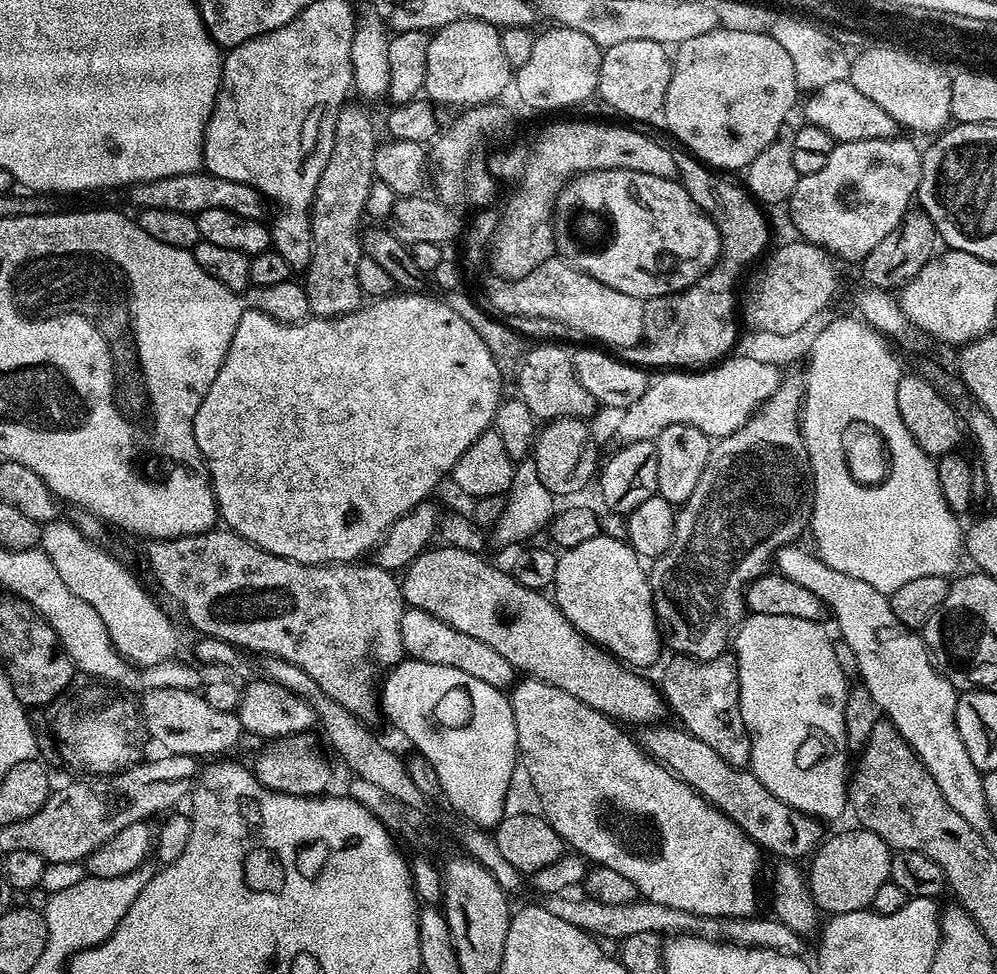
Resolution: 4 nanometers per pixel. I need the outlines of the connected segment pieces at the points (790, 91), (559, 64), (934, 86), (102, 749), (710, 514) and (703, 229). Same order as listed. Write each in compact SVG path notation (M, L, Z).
M717 26L710 34L702 34L699 38L690 38L690 42L682 42L675 49L672 61L672 77L670 78L670 86L666 90L662 117L664 116L665 122L668 123L669 130L688 147L685 149L697 160L716 170L724 170L720 168L744 170L747 169L750 162L754 162L754 158L758 158L758 154L762 154L762 150L766 150L766 146L770 146L776 141L776 137L781 135L783 128L780 127L783 126L784 119L791 114L792 107L796 104L796 95L798 95L798 89L794 62L790 62L790 54L786 54L786 50L782 50L782 46L778 46L778 42L774 38L766 33L748 34L745 31L728 30Z
M552 26L549 32L535 37L533 50L526 64L515 69L516 80L528 110L556 112L559 108L572 108L584 104L597 95L600 86L600 57L602 50L594 38L586 38L573 28Z
M870 52L856 62L855 71L852 74L855 77L853 86L861 94L866 94L870 102L878 102L878 106L882 106L882 110L886 110L886 114L890 114L890 118L894 118L901 129L909 128L912 132L939 134L949 127L952 120L952 107L950 106L952 76L941 69L938 63L928 67L909 60L906 56L899 56L895 52Z
M80 674L73 679L71 686L68 687L68 691L64 695L58 697L58 699L49 704L46 709L46 715L48 715L48 728L52 731L52 740L56 743L56 748L60 751L60 756L73 768L74 771L80 772L76 774L83 774L88 778L107 778L109 776L117 776L119 772L126 772L129 768L136 767L137 764L141 763L145 759L144 756L144 740L149 739L147 728L144 727L144 714L139 703L136 704L131 700L129 693L125 689L107 681L101 680L95 676L89 676L87 674Z
M785 379L780 389L772 395L762 407L757 408L754 415L744 423L734 434L719 437L713 443L712 453L708 455L706 466L702 470L702 478L698 478L698 486L694 486L694 494L686 503L679 505L676 512L676 525L672 531L672 544L667 548L659 560L650 568L650 583L652 585L652 609L656 611L656 622L660 630L661 641L673 648L673 653L689 657L694 660L713 660L725 655L730 641L738 625L745 619L744 589L754 578L761 576L773 563L774 554L782 546L799 541L800 535L805 535L806 525L810 520L810 465L808 452L804 448L804 438L800 434L800 410L802 407L802 388L799 383Z
M615 168L614 170L598 170L597 172L583 172L572 177L556 196L553 234L556 236L555 255L565 264L580 272L586 273L590 278L618 290L622 294L630 294L641 298L657 296L663 298L669 292L685 292L698 278L702 278L716 265L716 259L720 257L720 231L716 229L716 223L708 217L701 208L686 194L686 190L676 180L668 180L664 176L654 174L638 174L629 168Z

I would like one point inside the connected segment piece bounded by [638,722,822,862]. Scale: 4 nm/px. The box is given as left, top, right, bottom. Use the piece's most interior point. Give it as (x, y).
(774, 825)

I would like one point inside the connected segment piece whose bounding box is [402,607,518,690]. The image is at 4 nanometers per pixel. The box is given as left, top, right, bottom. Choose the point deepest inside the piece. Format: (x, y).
(425, 638)

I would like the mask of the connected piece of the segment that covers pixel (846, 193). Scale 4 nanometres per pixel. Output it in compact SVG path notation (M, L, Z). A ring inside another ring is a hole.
M900 139L837 143L822 170L800 177L786 208L797 233L807 243L825 248L841 261L863 262L902 222L920 187L922 152Z

